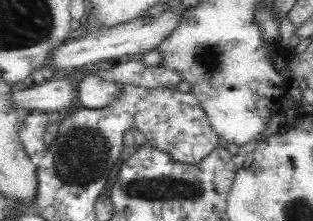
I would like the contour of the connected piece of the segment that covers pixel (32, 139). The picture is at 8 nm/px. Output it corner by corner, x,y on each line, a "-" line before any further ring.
30,111
22,115
18,137
29,157
46,151
45,131
51,120
56,119
56,116
48,112

